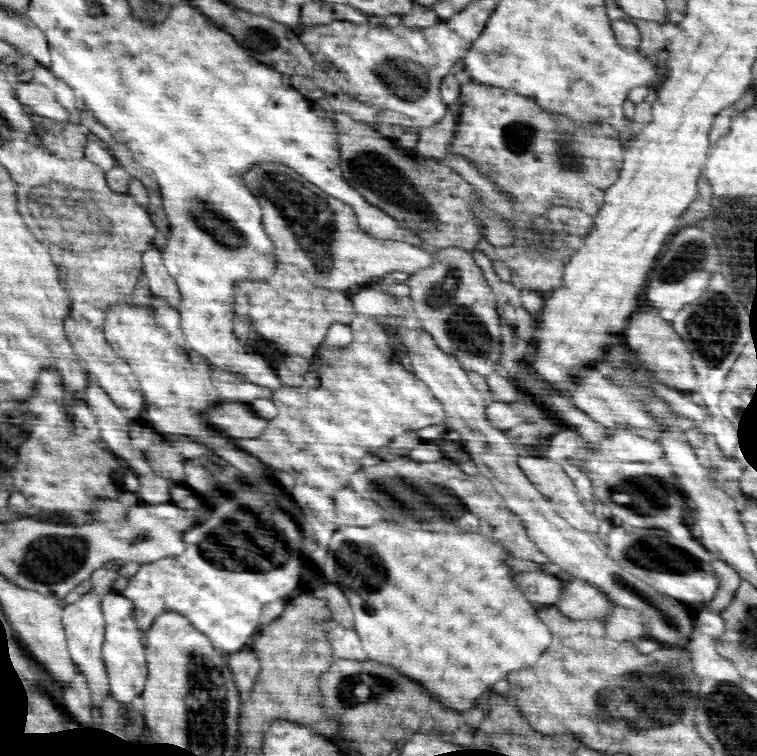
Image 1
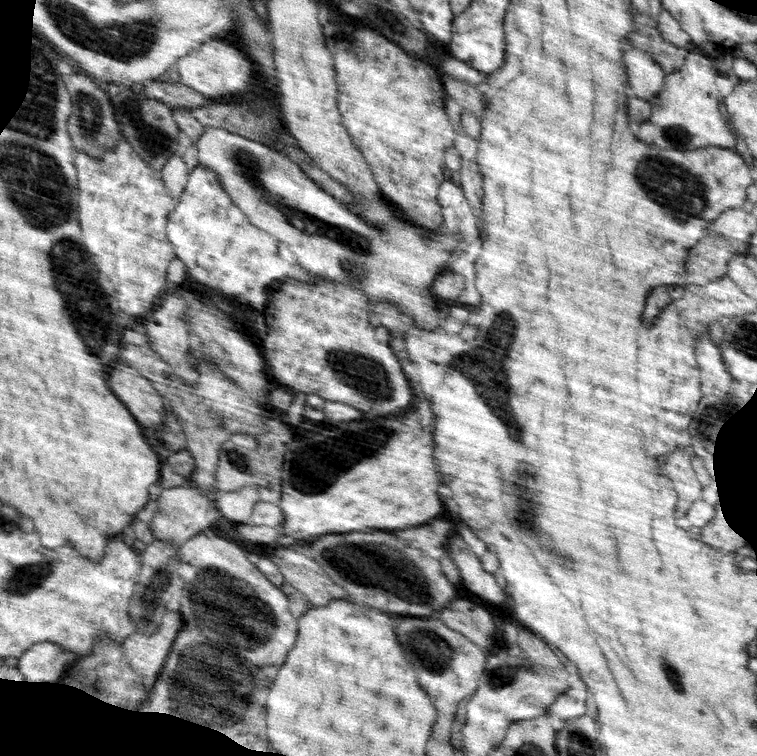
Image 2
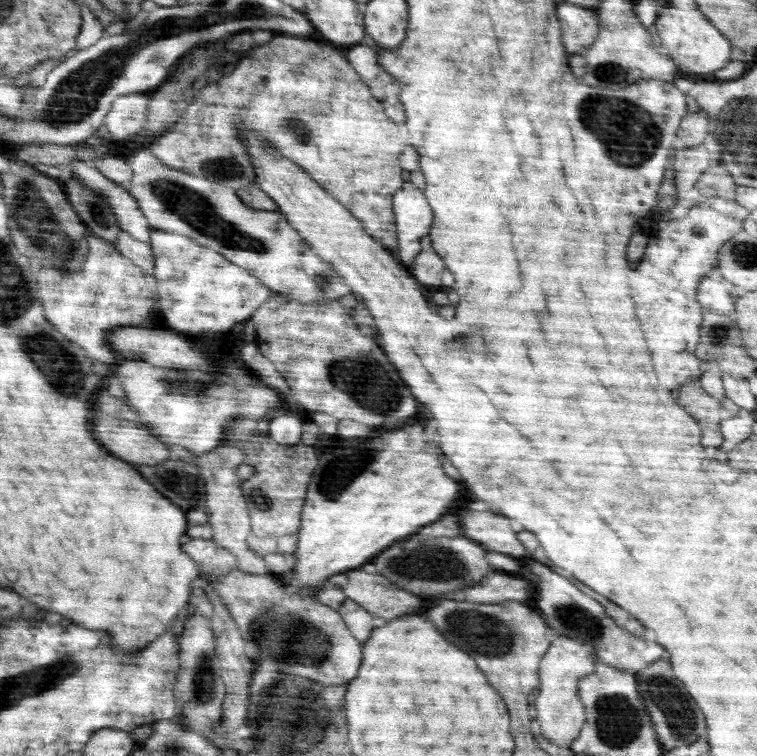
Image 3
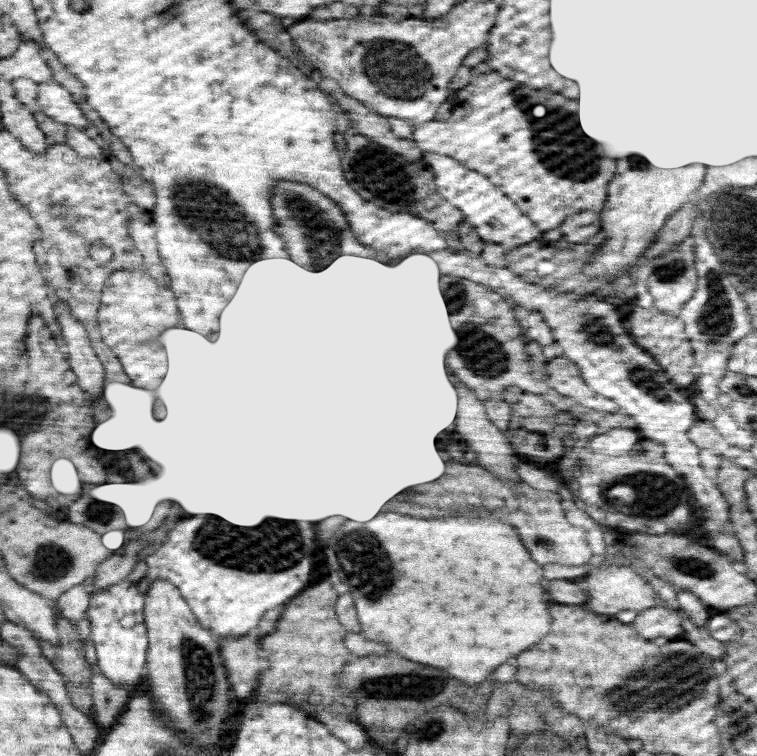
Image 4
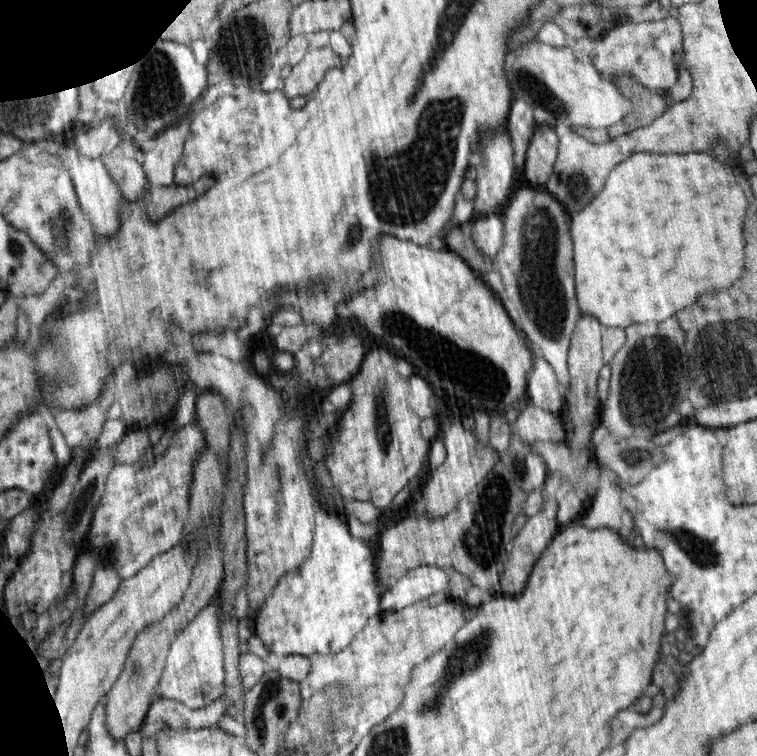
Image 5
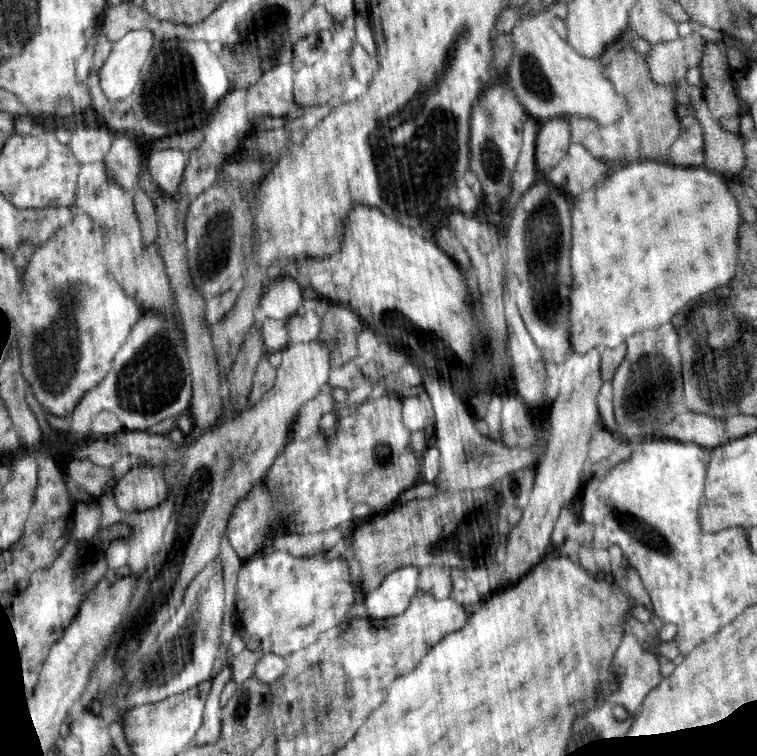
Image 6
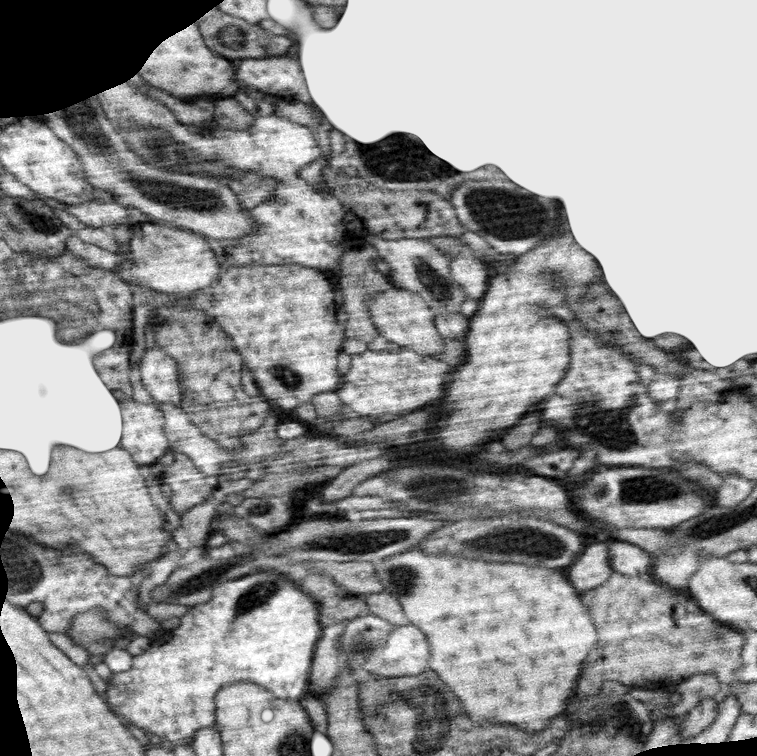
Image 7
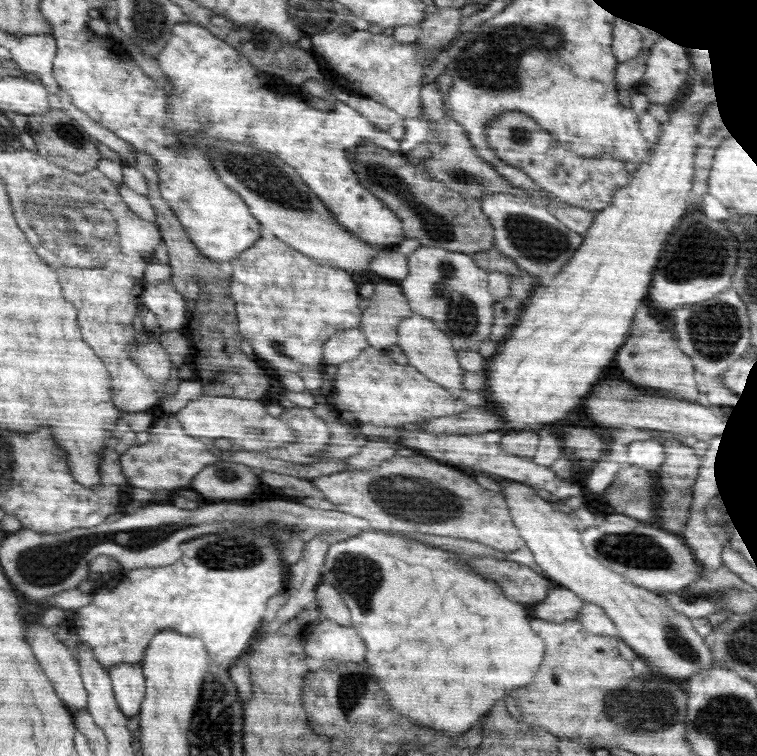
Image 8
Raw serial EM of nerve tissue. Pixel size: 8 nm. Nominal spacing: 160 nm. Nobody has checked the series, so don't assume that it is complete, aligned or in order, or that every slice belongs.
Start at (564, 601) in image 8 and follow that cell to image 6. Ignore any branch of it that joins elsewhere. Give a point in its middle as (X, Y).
(574, 172)

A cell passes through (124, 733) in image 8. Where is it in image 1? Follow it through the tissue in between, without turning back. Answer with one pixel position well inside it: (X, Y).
(84, 626)

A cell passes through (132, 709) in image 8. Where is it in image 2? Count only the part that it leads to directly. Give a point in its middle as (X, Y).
(43, 664)

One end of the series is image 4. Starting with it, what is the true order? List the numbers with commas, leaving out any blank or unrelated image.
4, 1, 8, 7, 6, 5, 2, 3

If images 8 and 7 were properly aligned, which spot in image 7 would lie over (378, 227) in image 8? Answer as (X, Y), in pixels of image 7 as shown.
(344, 231)

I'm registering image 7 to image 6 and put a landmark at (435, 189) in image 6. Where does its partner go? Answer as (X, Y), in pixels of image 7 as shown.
(566, 439)

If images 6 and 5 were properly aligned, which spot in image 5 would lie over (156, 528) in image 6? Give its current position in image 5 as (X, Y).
(163, 538)

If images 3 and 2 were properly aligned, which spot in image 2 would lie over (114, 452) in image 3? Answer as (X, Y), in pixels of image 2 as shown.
(104, 386)

